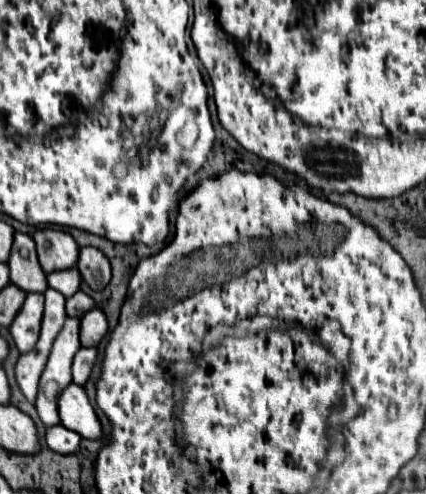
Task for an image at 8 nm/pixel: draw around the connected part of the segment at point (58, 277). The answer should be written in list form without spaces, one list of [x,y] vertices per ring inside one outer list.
[[[72,267],[72,269],[66,269],[66,271],[54,271],[54,273],[50,273],[46,277],[46,281],[48,281],[50,289],[62,293],[64,297],[70,297],[70,295],[74,295],[78,291],[82,277],[78,275],[78,269]]]

